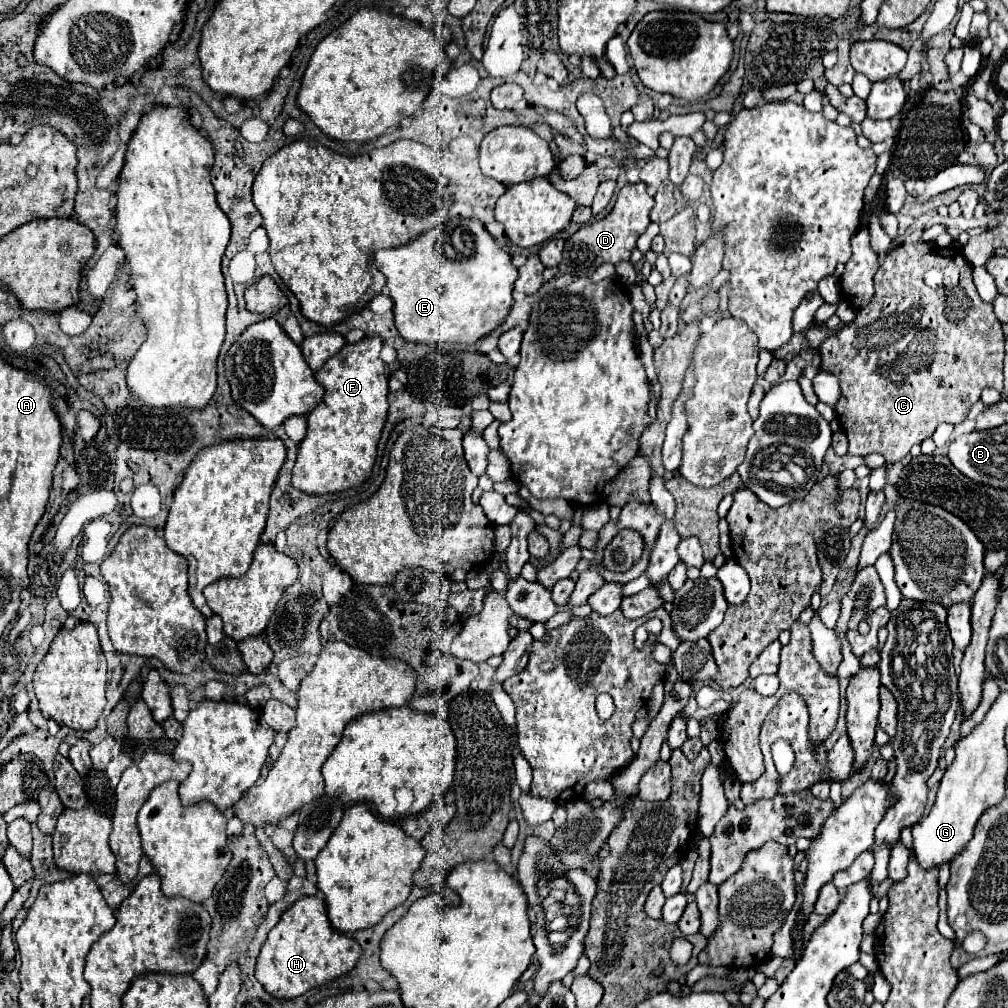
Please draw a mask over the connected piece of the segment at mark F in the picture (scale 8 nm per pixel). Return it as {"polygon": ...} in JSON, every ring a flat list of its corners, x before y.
{"polygon":[[366,336,356,344,346,344,336,356,326,360,324,366,314,374,318,384,322,384,326,390,322,400,324,406,316,406,306,416,308,432,300,444,298,460,292,470,294,488,306,494,326,494,326,492,340,492,358,486,368,478,374,466,376,446,388,412,388,374,386,374,386,364,380,360,380,350,382,350,382,338]]}

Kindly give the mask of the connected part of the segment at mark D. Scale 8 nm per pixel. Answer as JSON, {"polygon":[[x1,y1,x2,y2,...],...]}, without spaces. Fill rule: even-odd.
{"polygon":[[626,184,618,196,614,208,600,220,594,220,586,226,582,226,578,232,572,234,572,238,564,246,564,258,558,266,560,274,572,274,572,276,586,276,596,266,610,262,618,264,622,260,630,258,630,252,636,248,638,230,646,230,650,224,650,212,654,208,654,198,648,194,646,184]]}

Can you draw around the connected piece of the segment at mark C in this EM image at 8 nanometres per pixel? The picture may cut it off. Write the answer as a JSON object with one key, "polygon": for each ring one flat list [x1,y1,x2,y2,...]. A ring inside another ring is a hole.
{"polygon":[[920,242,920,244,900,244,892,248,880,266,880,270,874,276,874,286,876,294,868,306,858,310,854,322,850,322,846,328,842,328,836,336,830,336,820,344,820,358,822,358,822,368,838,376,840,388,842,388,842,398,836,404,836,414,840,420,840,426,844,434,848,436,848,452,854,456,868,456,872,452,878,452,886,458,886,462,898,462,904,458,914,444,920,444,924,438,932,436,934,428,942,422,948,424,960,424,964,420,964,410,968,410,978,398,984,388,996,388,1002,392,1002,360,1004,360,1004,334,1000,328,1000,320,996,320,996,314,992,312,992,304,984,304,978,298,976,286,972,282,972,264,968,264,962,256,960,250,956,248,940,248,938,244,930,242]]}

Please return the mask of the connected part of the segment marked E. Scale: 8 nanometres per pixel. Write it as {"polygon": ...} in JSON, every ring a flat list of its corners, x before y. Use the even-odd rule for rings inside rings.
{"polygon":[[464,218,460,226,454,228,432,228,424,234,420,234,416,240,410,240,408,244,396,246,396,248,384,248,378,250,374,254,374,264,376,268,386,276,386,286,390,290,390,298,394,300,394,320,396,320,396,328,400,332,400,336,408,342,420,342,420,344,444,344,444,342,464,342,464,344,474,344,478,338,490,334,496,326,500,326,504,322,504,318,510,312,512,306,512,290,514,290,514,282,518,276,518,268,512,264,510,254,496,242,496,238,484,228,484,224,480,220,472,220,472,218]]}

